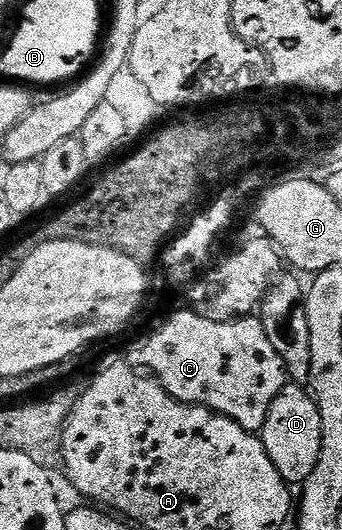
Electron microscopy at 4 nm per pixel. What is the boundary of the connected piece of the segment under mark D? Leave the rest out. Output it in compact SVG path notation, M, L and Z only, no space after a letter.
M286 384L279 396L271 400L271 408L267 411L267 420L259 431L259 437L279 476L290 484L305 483L307 476L315 472L315 464L319 464L319 448L323 448L323 419L319 416L317 401L312 393L304 385Z

